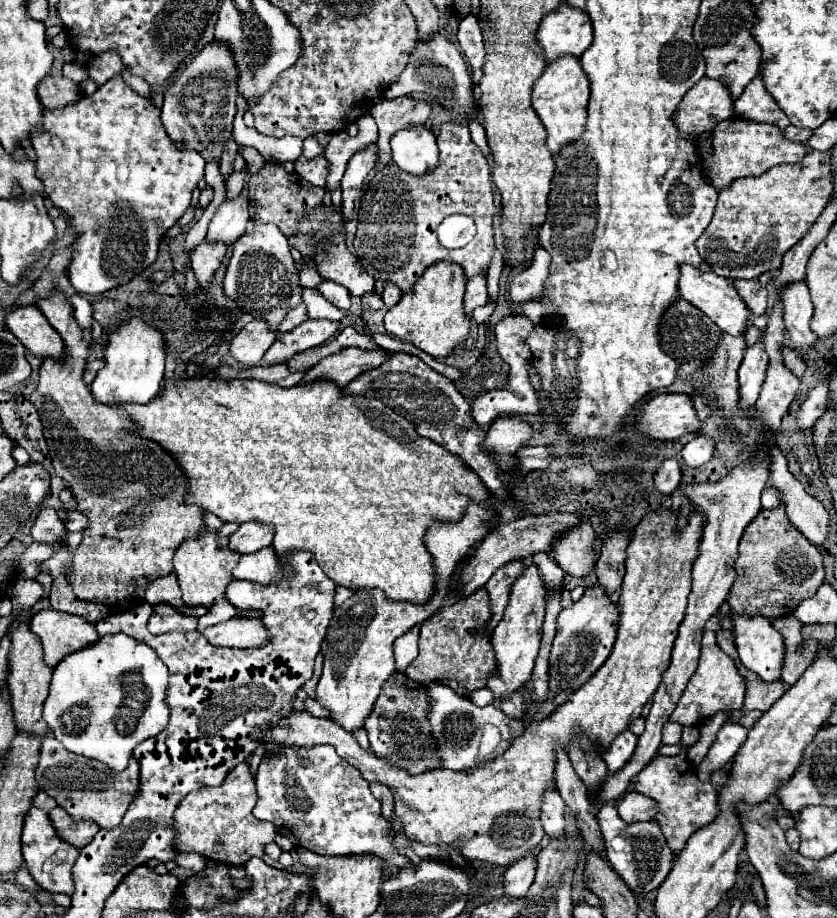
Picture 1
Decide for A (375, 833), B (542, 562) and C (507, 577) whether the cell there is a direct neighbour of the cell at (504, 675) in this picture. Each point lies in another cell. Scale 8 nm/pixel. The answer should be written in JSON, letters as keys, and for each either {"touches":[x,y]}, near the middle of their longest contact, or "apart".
{"A":"apart","B":{"touches":[541,576]},"C":{"touches":[507,601]}}

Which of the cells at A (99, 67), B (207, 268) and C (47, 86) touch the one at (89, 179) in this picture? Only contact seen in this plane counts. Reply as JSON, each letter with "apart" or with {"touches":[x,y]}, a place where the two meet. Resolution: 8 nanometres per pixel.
{"A":{"touches":[109,79]},"B":"apart","C":{"touches":[63,106]}}

